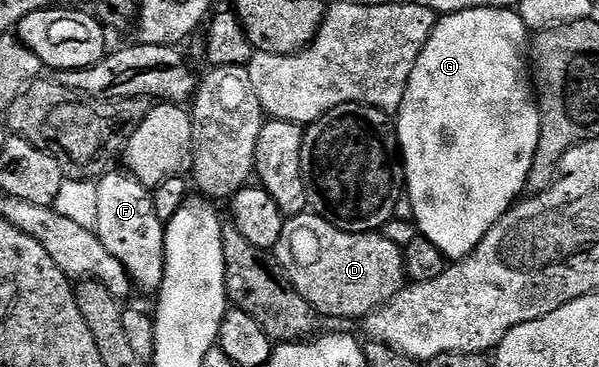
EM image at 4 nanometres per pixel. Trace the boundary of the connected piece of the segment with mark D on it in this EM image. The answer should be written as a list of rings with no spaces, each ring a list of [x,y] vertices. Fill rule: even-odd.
[[[318,213],[294,215],[284,220],[280,239],[276,242],[274,255],[280,258],[284,271],[288,274],[287,282],[307,301],[313,312],[329,315],[332,319],[363,320],[380,304],[393,299],[405,286],[403,256],[401,248],[395,247],[380,233],[361,233],[343,231],[332,223],[327,223]]]

